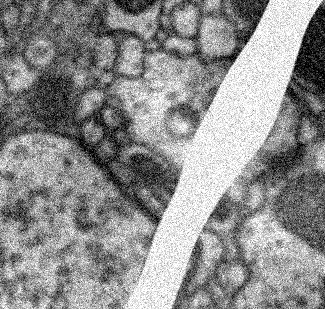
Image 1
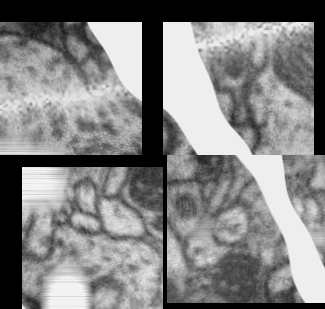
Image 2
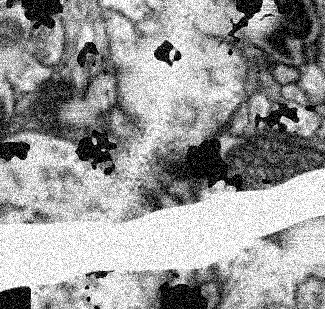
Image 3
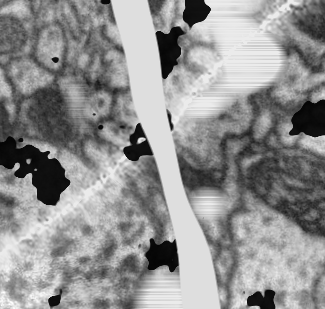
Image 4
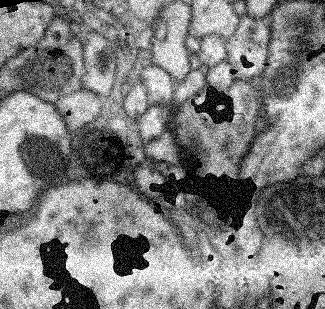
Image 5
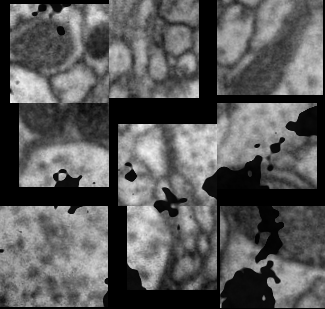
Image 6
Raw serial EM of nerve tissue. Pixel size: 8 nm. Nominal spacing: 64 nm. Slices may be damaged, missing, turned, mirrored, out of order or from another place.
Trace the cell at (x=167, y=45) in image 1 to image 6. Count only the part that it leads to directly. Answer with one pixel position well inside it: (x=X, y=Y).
(x=188, y=63)

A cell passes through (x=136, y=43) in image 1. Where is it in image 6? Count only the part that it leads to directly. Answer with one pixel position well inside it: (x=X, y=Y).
(x=116, y=59)

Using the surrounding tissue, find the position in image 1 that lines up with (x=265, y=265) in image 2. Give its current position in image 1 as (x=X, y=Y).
(x=76, y=87)

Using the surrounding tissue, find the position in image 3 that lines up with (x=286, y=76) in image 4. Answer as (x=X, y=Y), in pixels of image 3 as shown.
(x=259, y=64)

